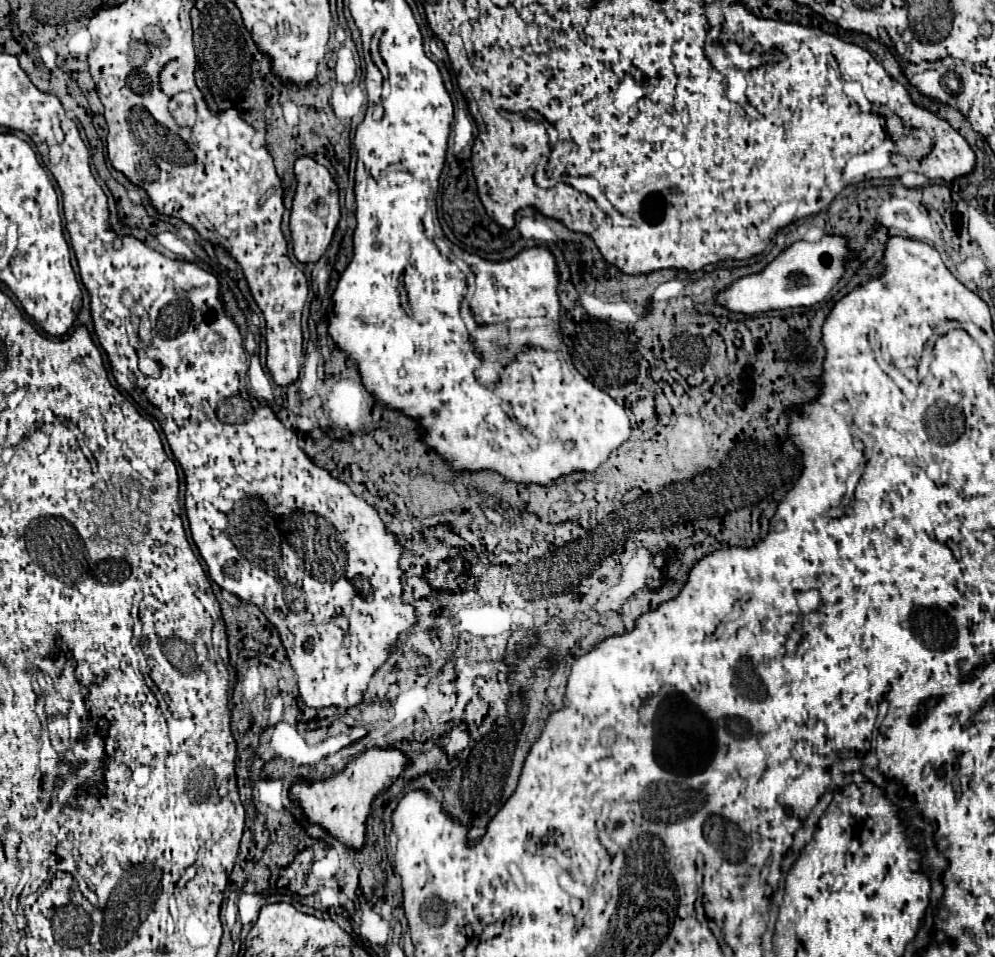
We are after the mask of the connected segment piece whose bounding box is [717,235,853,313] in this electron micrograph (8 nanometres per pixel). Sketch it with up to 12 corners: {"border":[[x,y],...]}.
{"border":[[845,237],[797,241],[717,303],[737,313],[823,301],[851,259]]}

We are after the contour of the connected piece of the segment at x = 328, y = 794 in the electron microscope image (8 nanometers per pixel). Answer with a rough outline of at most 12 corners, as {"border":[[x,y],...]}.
{"border":[[369,749],[291,799],[349,849],[371,801],[403,773],[397,749]]}

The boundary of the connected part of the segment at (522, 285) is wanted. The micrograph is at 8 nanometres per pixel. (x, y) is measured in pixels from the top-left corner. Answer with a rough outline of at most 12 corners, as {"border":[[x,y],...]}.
{"border":[[527,247],[497,263],[463,251],[477,275],[478,323],[560,320],[557,259]]}

